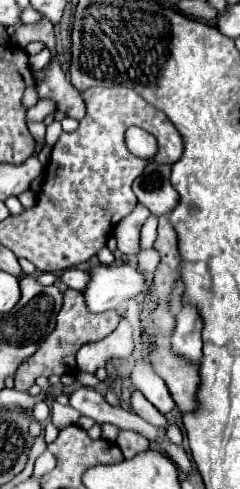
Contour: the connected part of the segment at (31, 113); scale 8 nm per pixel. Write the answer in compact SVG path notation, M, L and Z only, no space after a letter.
M39 100L33 108L27 110L26 122L27 124L29 122L43 122L45 116L51 112L55 112L55 106L51 106L51 102L47 102L47 100Z

